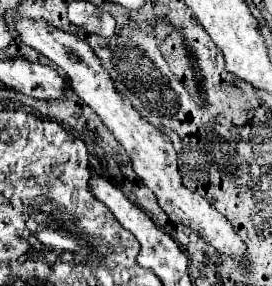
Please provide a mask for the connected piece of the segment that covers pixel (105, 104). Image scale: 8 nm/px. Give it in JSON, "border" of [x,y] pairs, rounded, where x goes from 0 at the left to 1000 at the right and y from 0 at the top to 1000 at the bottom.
{"border":[[[74,66],[74,73],[59,73],[59,108],[74,115],[74,136],[96,157],[110,157],[147,192],[162,192],[184,213],[199,213],[243,255],[243,269],[250,269],[250,283],[265,297],[265,318],[324,374],[338,374],[360,395],[360,409],[375,416],[375,430],[412,458],[412,472],[434,486],[434,500],[463,521],[471,549],[485,556],[500,612],[581,689],[581,710],[610,738],[610,752],[625,759],[625,773],[669,780],[669,787],[699,794],[706,808],[721,808],[728,822],[743,822],[765,850],[779,850],[809,885],[868,899],[890,920],[897,913],[897,850],[860,815],[853,787],[757,696],[743,696],[735,682],[713,682],[699,661],[684,661],[669,647],[669,619],[654,605],[654,570],[647,570],[647,528],[640,528],[625,486],[596,458],[581,458],[574,444],[559,444],[551,430],[537,430],[507,402],[507,388],[485,374],[485,360],[463,353],[426,318],[404,262],[375,241],[360,199],[324,164],[324,150],[301,143],[294,129],[279,129],[279,122],[235,115],[221,101],[199,101],[191,87],[176,87],[162,73]]]}

